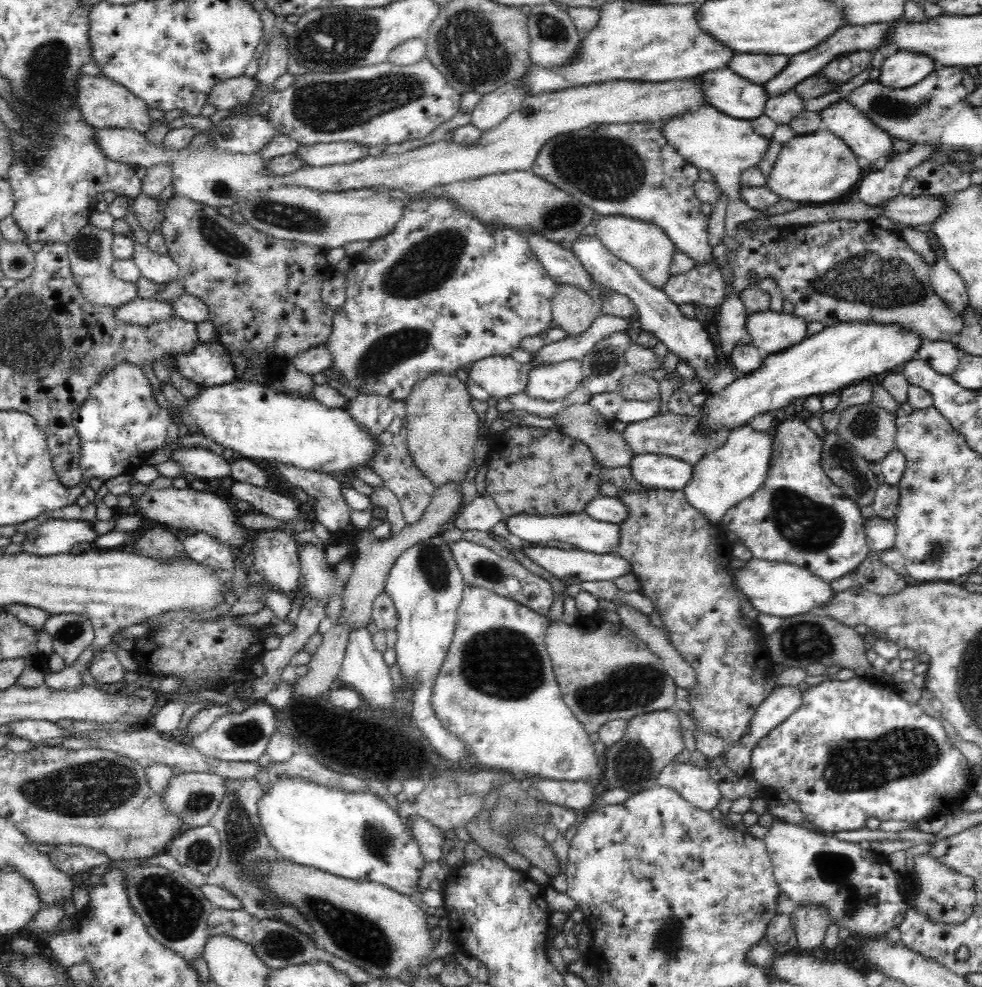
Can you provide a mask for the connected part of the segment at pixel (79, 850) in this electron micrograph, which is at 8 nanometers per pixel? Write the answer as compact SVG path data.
M58 845L48 855L54 867L70 877L111 862L108 856L102 852L80 845Z

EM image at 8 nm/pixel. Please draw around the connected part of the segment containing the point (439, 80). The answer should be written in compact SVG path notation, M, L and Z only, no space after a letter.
M425 56L416 64L405 67L386 61L346 72L325 73L316 70L299 74L288 88L280 92L274 90L270 94L270 110L264 118L274 127L277 135L288 136L298 146L354 142L367 148L386 147L410 140L424 140L428 134L432 134L432 130L442 129L447 121L459 113L460 95Z

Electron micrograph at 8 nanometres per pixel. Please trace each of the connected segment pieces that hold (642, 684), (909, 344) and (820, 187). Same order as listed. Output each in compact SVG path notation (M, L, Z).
M601 613L586 618L581 616L573 625L565 624L562 620L550 623L545 635L545 646L562 700L587 736L599 733L600 728L612 720L630 720L647 712L674 710L677 686L665 672L660 658L632 631L622 625L613 626L606 622Z
M838 323L831 327L824 327L820 332L806 337L800 344L762 357L760 368L750 374L744 374L734 379L728 386L716 394L704 392L700 414L696 417L696 434L700 431L710 436L720 429L730 434L737 428L750 424L755 416L779 411L784 406L791 408L793 400L808 397L823 397L828 394L838 394L841 390L855 383L868 380L876 374L884 374L899 368L912 358L920 346L920 337L912 331L900 329L896 325L876 325L874 323Z
M825 128L796 136L783 145L764 186L778 195L778 200L798 202L801 206L830 203L852 190L865 175L850 148Z

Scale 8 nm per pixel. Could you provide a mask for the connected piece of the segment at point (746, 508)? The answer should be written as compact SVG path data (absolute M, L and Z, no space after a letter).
M790 414L790 419L784 419L784 420L783 420L783 421L781 421L781 422L780 422L780 423L778 423L778 424L777 424L777 425L776 425L776 426L775 426L775 427L774 427L774 432L772 432L772 450L770 450L770 460L768 460L768 470L767 470L767 472L766 472L766 478L765 478L765 481L764 481L764 482L763 482L763 483L762 483L762 484L761 484L761 485L760 485L760 488L758 488L758 490L756 490L756 492L754 492L754 494L752 494L752 496L749 496L749 497L748 497L748 498L745 498L745 499L744 499L744 500L743 500L743 501L740 501L740 502L739 502L739 503L738 503L738 504L736 504L736 506L733 506L733 507L732 507L732 508L729 508L729 509L728 509L728 510L727 510L727 512L726 512L726 514L725 514L725 515L724 515L724 518L723 518L723 522L722 522L722 524L723 524L723 525L724 525L724 527L723 527L723 529L724 529L724 530L725 530L725 531L726 531L726 532L727 532L727 533L728 533L728 534L729 534L729 536L730 536L730 537L731 537L731 538L732 538L732 539L733 539L733 540L734 540L734 541L736 541L736 542L739 542L739 543L740 543L740 544L741 544L741 545L742 545L742 546L744 546L744 548L746 548L746 549L748 549L748 551L750 551L750 554L751 554L751 555L752 555L752 559L764 559L764 560L770 560L770 561L772 561L772 562L780 562L780 563L788 563L788 564L794 564L794 565L796 565L796 566L798 566L798 567L800 567L800 568L804 568L804 569L806 569L806 570L808 570L808 571L810 571L810 572L812 572L812 574L814 574L814 575L816 575L816 577L820 577L820 579L822 579L822 581L824 581L824 583L825 583L825 584L829 584L829 583L830 583L830 581L833 581L833 580L836 580L836 579L839 579L839 578L842 578L842 577L843 577L843 576L844 576L844 575L848 575L848 572L850 572L850 570L852 570L852 568L857 568L857 566L860 566L860 563L861 563L861 562L862 562L862 561L863 561L863 560L864 560L864 559L865 559L865 558L868 558L868 555L869 555L869 554L870 554L870 547L869 547L869 546L868 546L868 541L867 541L867 536L866 536L866 533L865 533L865 530L864 530L864 524L865 524L865 520L866 520L866 518L864 518L864 517L863 517L863 516L862 516L862 513L860 513L860 506L859 506L859 504L856 504L856 501L853 501L853 500L852 500L852 499L851 499L851 498L850 498L850 497L849 497L849 496L848 496L848 495L847 495L847 494L846 494L846 493L845 493L845 492L844 492L844 491L843 491L843 490L842 490L842 489L841 489L841 488L840 488L840 487L839 487L839 486L836 486L836 485L835 485L835 484L834 484L834 483L833 483L833 482L832 482L832 481L831 481L831 478L830 478L830 477L829 477L829 476L828 476L828 475L827 475L827 474L826 474L826 473L825 473L825 472L824 472L824 471L823 471L823 468L822 468L822 467L821 467L821 466L820 466L820 450L821 450L821 448L822 448L822 438L821 438L821 437L820 437L820 435L818 435L818 433L815 433L815 432L814 432L814 431L813 431L813 430L812 430L812 429L810 429L810 428L808 428L808 425L804 425L804 423L802 423L802 421L801 421L801 420L799 420L799 419L797 419L797 418L795 418L795 417L794 417L794 415L793 415L793 419L791 419L791 414Z

